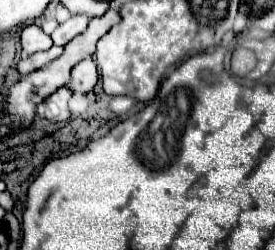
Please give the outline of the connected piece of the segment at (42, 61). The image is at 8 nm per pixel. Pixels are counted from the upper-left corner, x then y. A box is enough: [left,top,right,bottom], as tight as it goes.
[16,47,64,77]

